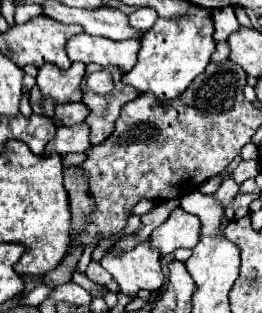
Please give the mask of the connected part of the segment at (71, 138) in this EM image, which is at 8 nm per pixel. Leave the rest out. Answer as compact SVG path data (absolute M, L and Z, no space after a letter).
M80 122L74 126L62 126L58 128L56 136L46 144L44 156L50 156L52 152L58 152L60 156L70 152L84 152L90 148L88 134L90 134L90 128L86 122Z

